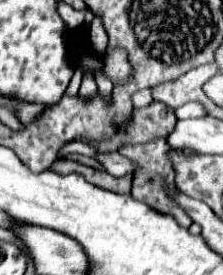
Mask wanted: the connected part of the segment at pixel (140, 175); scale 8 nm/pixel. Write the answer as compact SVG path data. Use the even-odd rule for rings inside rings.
M155 138L153 142L145 142L145 144L125 144L121 146L121 154L127 156L129 160L135 162L137 170L135 170L135 178L133 178L133 198L149 204L151 208L163 212L163 214L171 214L175 216L175 220L189 228L193 224L193 220L185 214L185 210L181 210L181 206L177 206L177 202L173 202L173 194L177 192L177 186L175 186L175 170L173 170L173 164L169 160L169 152L173 148L169 146L169 142L165 142L165 138Z

